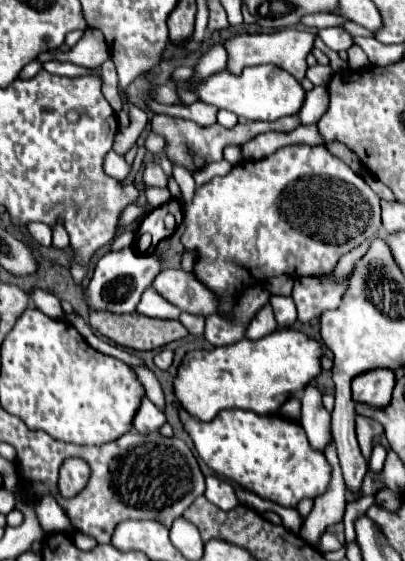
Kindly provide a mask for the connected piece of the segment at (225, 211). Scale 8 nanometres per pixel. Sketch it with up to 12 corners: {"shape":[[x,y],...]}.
{"shape":[[325,146],[197,188],[181,242],[245,338],[269,278],[329,276],[381,198]]}

